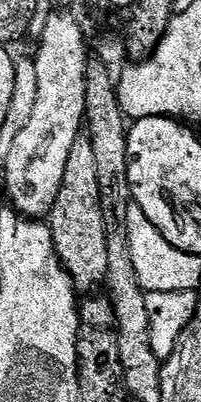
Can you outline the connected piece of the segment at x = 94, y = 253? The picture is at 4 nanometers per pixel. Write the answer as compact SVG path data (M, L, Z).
M81 134L74 142L72 153L69 154L61 190L49 213L49 227L54 238L55 252L74 282L76 291L89 294L100 289L108 274L108 247L105 244L107 231L101 211L97 162L90 137L85 134Z

